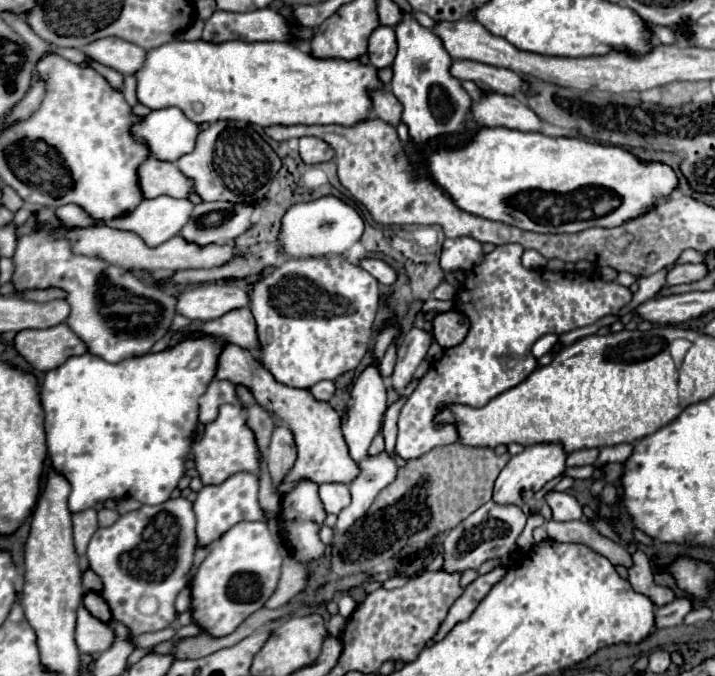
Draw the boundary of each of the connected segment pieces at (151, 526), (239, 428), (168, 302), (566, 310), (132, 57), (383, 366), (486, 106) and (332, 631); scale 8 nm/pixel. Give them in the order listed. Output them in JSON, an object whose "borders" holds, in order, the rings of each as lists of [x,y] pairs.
{"borders":[[[[186,497],[168,499],[160,505],[142,505],[138,511],[130,511],[122,515],[112,527],[98,529],[88,545],[88,561],[90,569],[102,579],[102,597],[110,607],[112,621],[122,623],[134,635],[142,635],[148,631],[158,631],[168,627],[176,619],[176,595],[188,587],[188,573],[194,565],[196,551],[196,517],[192,509],[192,501]]],[[[222,405],[218,419],[214,423],[206,425],[204,437],[200,437],[194,443],[192,451],[196,455],[196,465],[198,465],[200,479],[206,485],[222,483],[224,479],[228,479],[228,475],[232,475],[236,471],[258,473],[260,451],[256,447],[252,431],[246,425],[246,417],[242,415],[242,407],[240,405]]],[[[36,229],[20,237],[14,253],[14,287],[62,287],[68,291],[66,301],[72,307],[68,327],[86,343],[88,353],[104,361],[118,363],[128,357],[148,353],[160,341],[176,315],[178,297],[150,287],[130,271],[110,265],[98,257],[72,253],[66,239],[54,239],[48,231]]],[[[472,237],[444,239],[440,267],[444,273],[462,271],[466,275],[460,291],[456,291],[456,309],[468,317],[470,331],[460,345],[450,347],[442,359],[432,363],[404,403],[396,441],[396,453],[402,459],[416,459],[438,445],[456,443],[456,425],[432,423],[436,413],[448,405],[484,407],[490,399],[526,381],[538,367],[530,349],[542,335],[562,335],[592,325],[604,315],[618,313],[632,299],[630,289],[602,277],[578,279],[568,271],[524,269],[520,263],[522,253],[524,247],[518,243],[496,245],[494,251],[484,253]]],[[[118,37],[98,39],[94,43],[88,43],[88,47],[84,47],[82,51],[94,61],[120,71],[122,75],[140,71],[146,59],[146,49]]],[[[391,344],[388,347],[384,357],[379,363],[379,369],[382,376],[388,377],[392,374],[395,366],[396,358],[397,358],[396,345]]],[[[484,93],[472,103],[476,121],[484,127],[508,127],[518,131],[540,131],[542,119],[522,101],[510,95]]],[[[339,614],[332,616],[326,625],[329,635],[339,638],[345,629],[346,622],[347,619]]]]}

